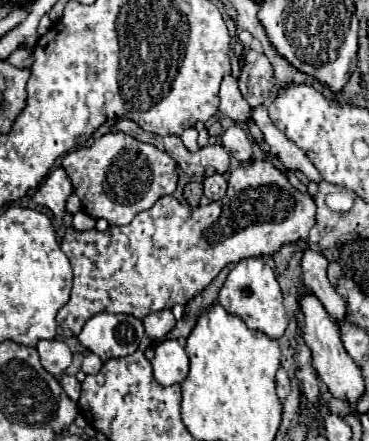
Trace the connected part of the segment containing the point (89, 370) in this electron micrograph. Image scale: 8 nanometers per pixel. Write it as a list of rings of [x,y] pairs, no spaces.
[[[88,353],[86,357],[84,357],[84,361],[82,361],[82,371],[86,373],[86,375],[94,375],[94,373],[98,373],[100,369],[102,369],[102,359],[98,357],[98,355],[94,355],[94,353]]]

